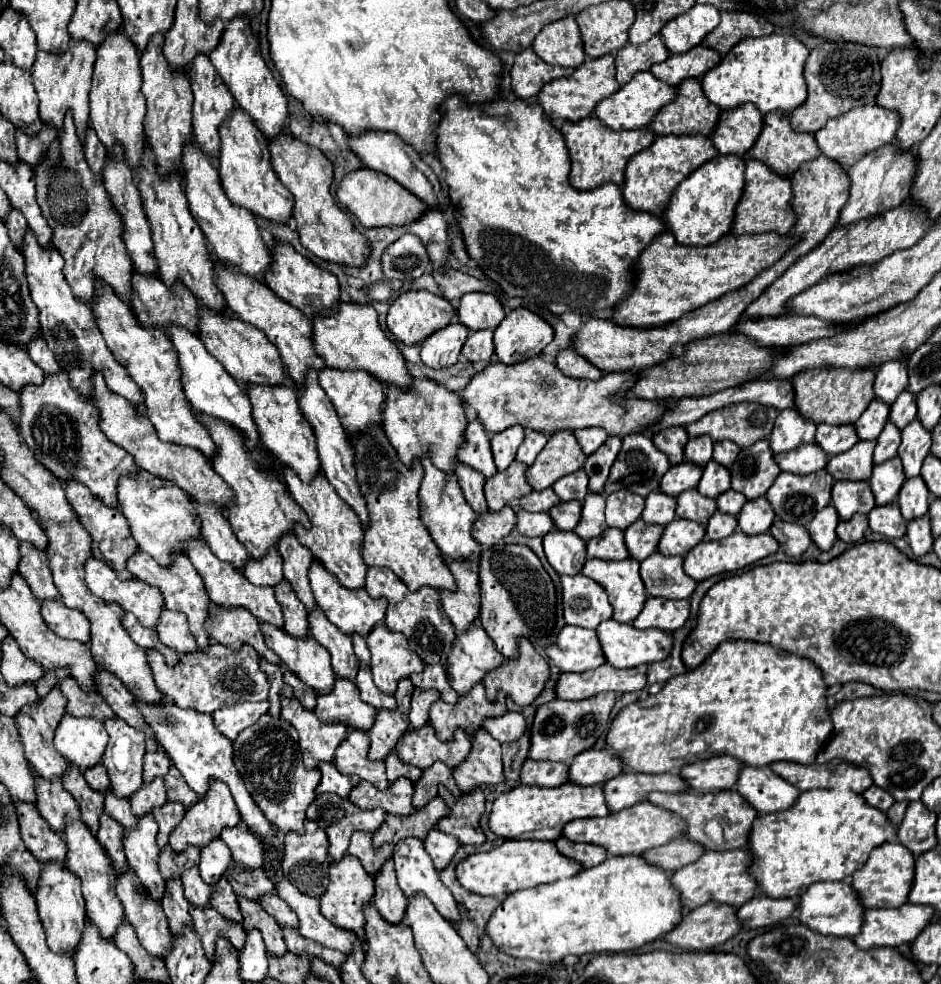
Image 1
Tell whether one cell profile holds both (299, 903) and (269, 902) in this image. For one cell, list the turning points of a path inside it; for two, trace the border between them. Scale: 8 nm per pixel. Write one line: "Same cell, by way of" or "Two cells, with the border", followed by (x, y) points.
Two cells, with the border (275, 894), (286, 901), (290, 909), (299, 917), (298, 930)

